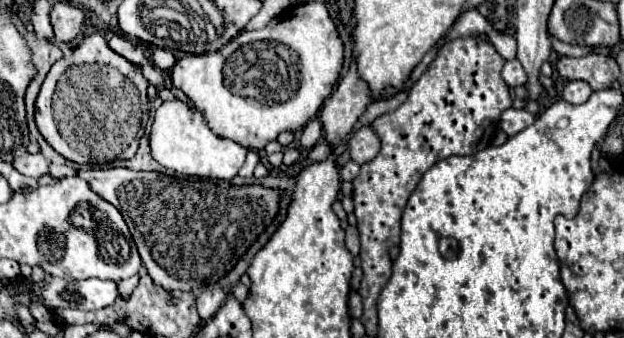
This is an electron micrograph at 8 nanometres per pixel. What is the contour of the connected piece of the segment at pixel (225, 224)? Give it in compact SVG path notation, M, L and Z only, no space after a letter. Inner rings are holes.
M87 169L77 175L89 183L89 187L101 197L115 205L137 245L137 251L147 267L147 273L155 283L167 291L193 291L209 283L217 283L249 249L253 239L273 221L279 207L279 191L261 185L235 187L229 183L197 179L197 177L171 177L155 171L131 171L131 169Z

